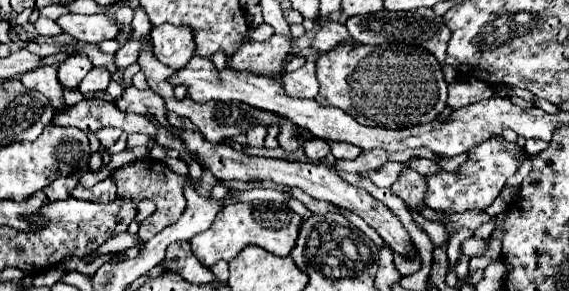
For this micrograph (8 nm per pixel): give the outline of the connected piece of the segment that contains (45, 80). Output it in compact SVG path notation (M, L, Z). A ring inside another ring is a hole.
M45 65L45 67L39 67L37 71L29 71L25 75L19 77L21 83L27 87L27 89L37 89L41 91L51 103L53 103L53 109L55 109L55 115L59 115L63 109L65 109L65 101L63 101L63 87L57 79L57 67L55 65Z

